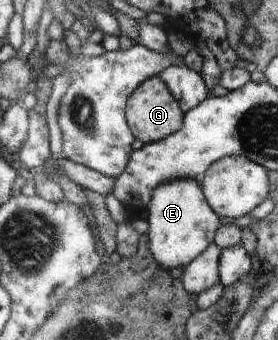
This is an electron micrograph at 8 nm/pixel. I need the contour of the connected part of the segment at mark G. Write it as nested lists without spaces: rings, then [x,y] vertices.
[[[159,76],[147,79],[139,91],[131,96],[131,103],[127,103],[127,123],[135,127],[135,139],[144,144],[162,142],[163,139],[179,131],[183,127],[185,112],[179,107],[178,100]]]

